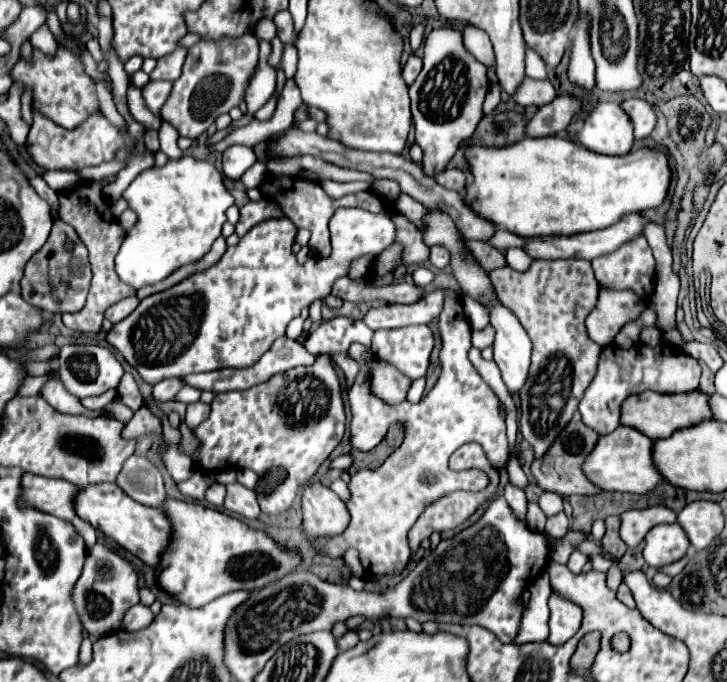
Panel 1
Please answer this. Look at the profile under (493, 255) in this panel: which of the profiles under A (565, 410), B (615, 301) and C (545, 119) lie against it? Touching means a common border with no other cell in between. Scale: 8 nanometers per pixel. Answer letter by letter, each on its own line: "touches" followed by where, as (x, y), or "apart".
A: touches (497, 267)
B: apart
C: apart

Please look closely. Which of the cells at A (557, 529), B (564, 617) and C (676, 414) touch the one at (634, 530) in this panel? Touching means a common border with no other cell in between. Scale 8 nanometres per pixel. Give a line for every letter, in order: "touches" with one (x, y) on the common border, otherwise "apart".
A: apart
B: apart
C: apart

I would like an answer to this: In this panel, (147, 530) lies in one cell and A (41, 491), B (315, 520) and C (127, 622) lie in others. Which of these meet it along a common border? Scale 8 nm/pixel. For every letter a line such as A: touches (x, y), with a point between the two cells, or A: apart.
A: touches (75, 502)
B: apart
C: apart

